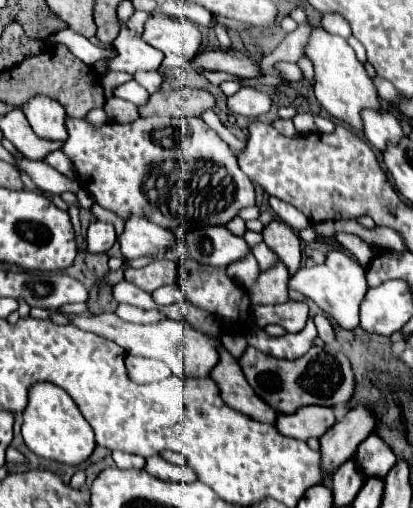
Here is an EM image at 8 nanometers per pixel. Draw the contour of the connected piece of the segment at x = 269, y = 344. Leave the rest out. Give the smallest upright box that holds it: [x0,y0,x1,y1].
[249,317,317,359]

